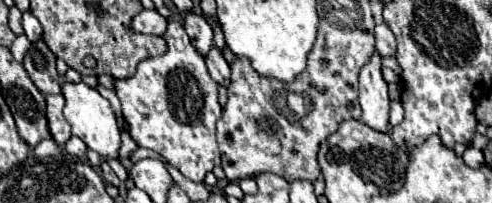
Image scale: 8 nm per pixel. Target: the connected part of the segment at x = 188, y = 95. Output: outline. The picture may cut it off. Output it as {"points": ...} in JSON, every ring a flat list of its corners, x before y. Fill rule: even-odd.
{"points":[[169,21,165,31,169,51,161,57,147,59,129,79,115,81,115,93,123,105,127,131,139,147,153,149,169,165,179,169,187,179,203,183,205,173,221,165,221,153,215,137,215,123,221,117,217,83,205,67,203,55,191,45,185,27]]}

